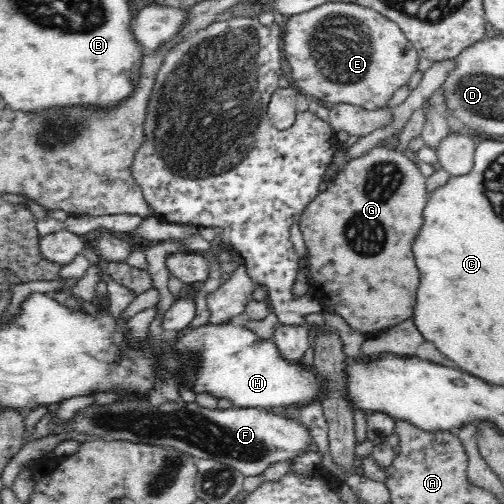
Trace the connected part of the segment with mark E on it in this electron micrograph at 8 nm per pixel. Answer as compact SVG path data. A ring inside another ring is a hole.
M350 2L326 3L288 17L283 46L292 69L292 85L302 94L311 94L328 106L343 103L364 111L385 108L394 92L418 71L417 49L400 25L374 9Z

